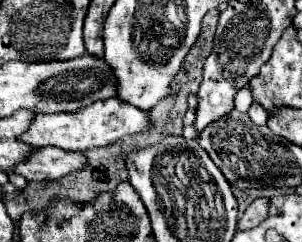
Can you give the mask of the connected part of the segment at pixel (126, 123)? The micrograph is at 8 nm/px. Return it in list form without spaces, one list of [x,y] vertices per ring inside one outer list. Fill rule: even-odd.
[[[117,98],[97,100],[97,104],[89,104],[89,108],[81,108],[77,112],[59,112],[59,114],[37,114],[31,126],[19,136],[21,142],[41,148],[41,146],[55,146],[65,152],[87,150],[95,146],[107,146],[121,136],[143,132],[149,126],[149,114],[133,108],[129,104],[121,104]]]

